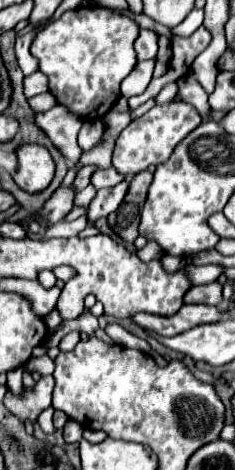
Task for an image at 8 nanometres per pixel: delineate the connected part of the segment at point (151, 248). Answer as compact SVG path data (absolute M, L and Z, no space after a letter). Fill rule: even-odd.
M153 240L148 241L141 250L137 251L137 256L144 262L149 262L152 259L159 259L162 255L162 249Z

